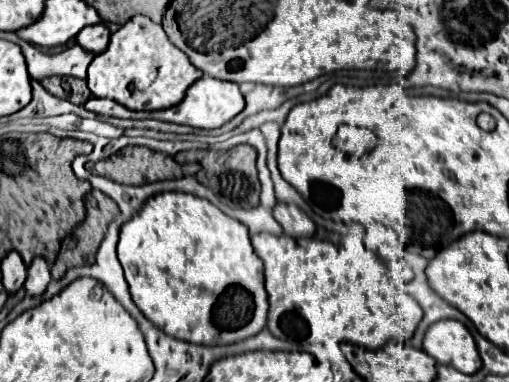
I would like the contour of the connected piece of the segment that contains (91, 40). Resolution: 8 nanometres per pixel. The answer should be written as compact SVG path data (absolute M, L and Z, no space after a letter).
M98 23L98 25L90 25L90 27L84 27L78 35L76 35L76 43L88 51L88 53L102 53L106 47L108 47L108 39L110 39L110 31L104 23Z

